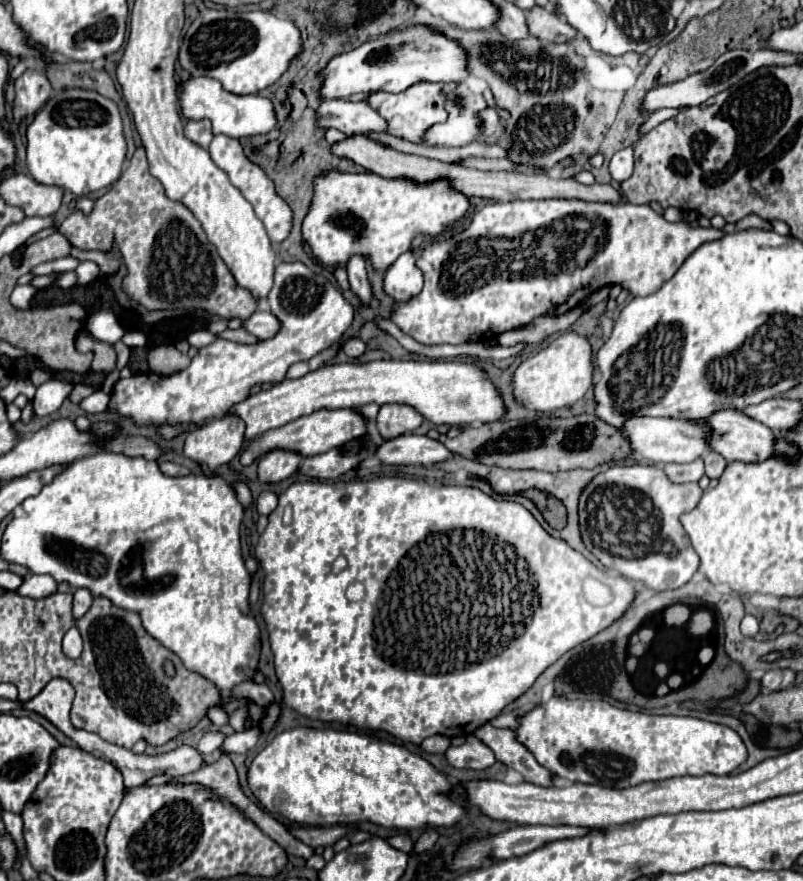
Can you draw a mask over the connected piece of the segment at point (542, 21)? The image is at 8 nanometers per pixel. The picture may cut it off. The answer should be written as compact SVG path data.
M535 5L527 15L527 27L533 37L549 39L555 43L565 43L575 37L575 29L553 11Z

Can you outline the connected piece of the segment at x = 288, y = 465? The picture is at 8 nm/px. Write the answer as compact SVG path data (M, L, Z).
M271 449L259 459L259 479L263 483L277 483L281 479L287 479L293 471L299 469L301 461L301 453L287 449Z

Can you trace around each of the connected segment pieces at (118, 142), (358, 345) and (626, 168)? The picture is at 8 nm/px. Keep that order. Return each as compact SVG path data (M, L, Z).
M85 89L53 93L27 127L27 167L35 181L59 185L75 197L111 187L123 171L127 145L117 105Z
M349 339L349 341L345 341L343 343L343 347L341 347L343 351L345 351L345 355L349 355L349 357L359 357L363 351L365 351L365 343L361 341L361 339Z
M625 147L621 151L617 151L613 157L611 157L611 163L609 163L609 171L611 171L611 177L615 181L625 181L631 177L633 173L633 147Z

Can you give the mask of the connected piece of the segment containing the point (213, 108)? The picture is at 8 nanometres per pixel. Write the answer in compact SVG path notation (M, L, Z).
M189 77L187 81L177 85L177 97L183 117L187 119L209 119L213 125L213 135L227 135L227 137L249 137L249 135L263 135L269 133L277 119L273 113L273 105L269 99L259 95L235 95L225 91L219 81L211 77Z

